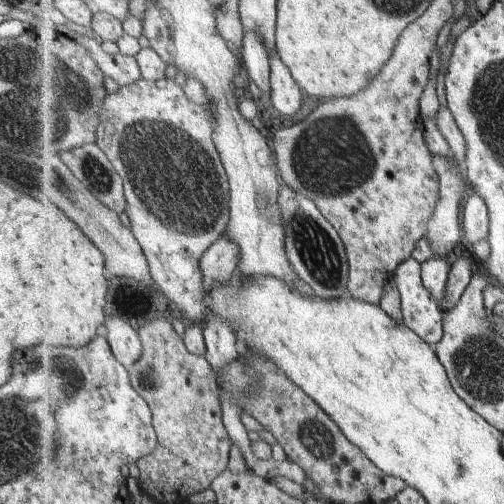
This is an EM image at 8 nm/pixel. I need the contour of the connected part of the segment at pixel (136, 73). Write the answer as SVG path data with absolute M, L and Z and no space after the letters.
M102 49L95 52L95 60L103 72L111 78L115 78L122 86L130 85L142 78L142 72L133 55L124 55L121 52L108 54Z

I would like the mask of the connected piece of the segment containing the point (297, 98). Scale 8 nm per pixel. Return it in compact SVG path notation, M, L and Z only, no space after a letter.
M278 49L272 52L271 62L271 90L270 96L274 112L291 116L297 114L303 106L303 92L291 74L289 67L283 62Z

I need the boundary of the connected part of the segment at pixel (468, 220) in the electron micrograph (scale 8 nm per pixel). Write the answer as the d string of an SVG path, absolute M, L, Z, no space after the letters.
M474 193L464 206L464 237L468 248L488 240L490 235L490 212L485 199Z

